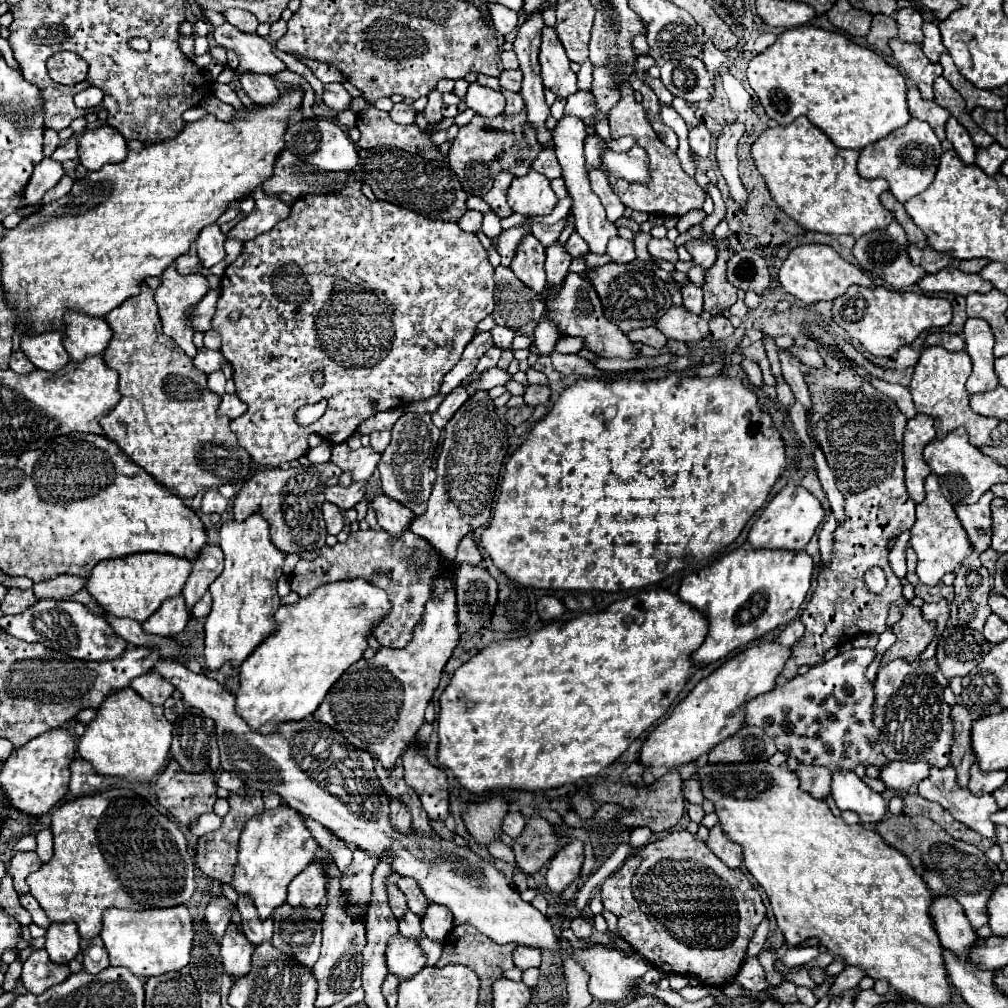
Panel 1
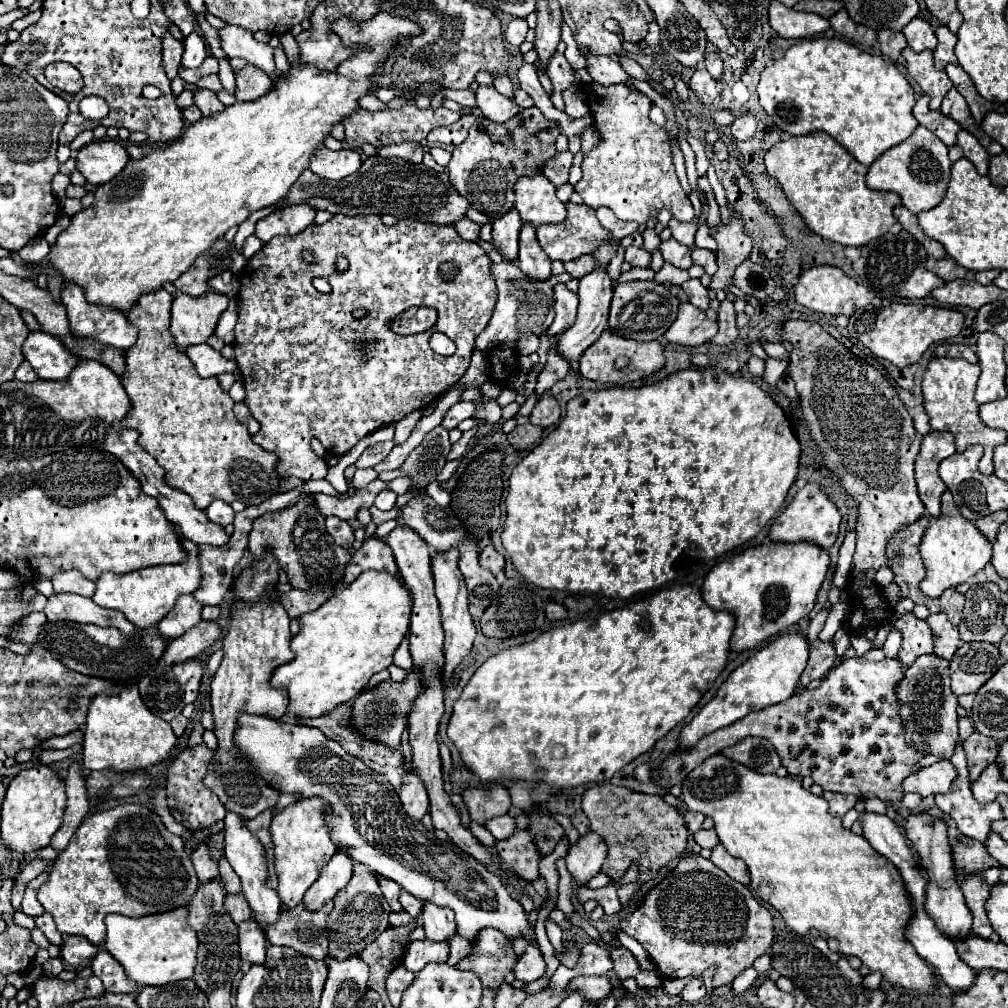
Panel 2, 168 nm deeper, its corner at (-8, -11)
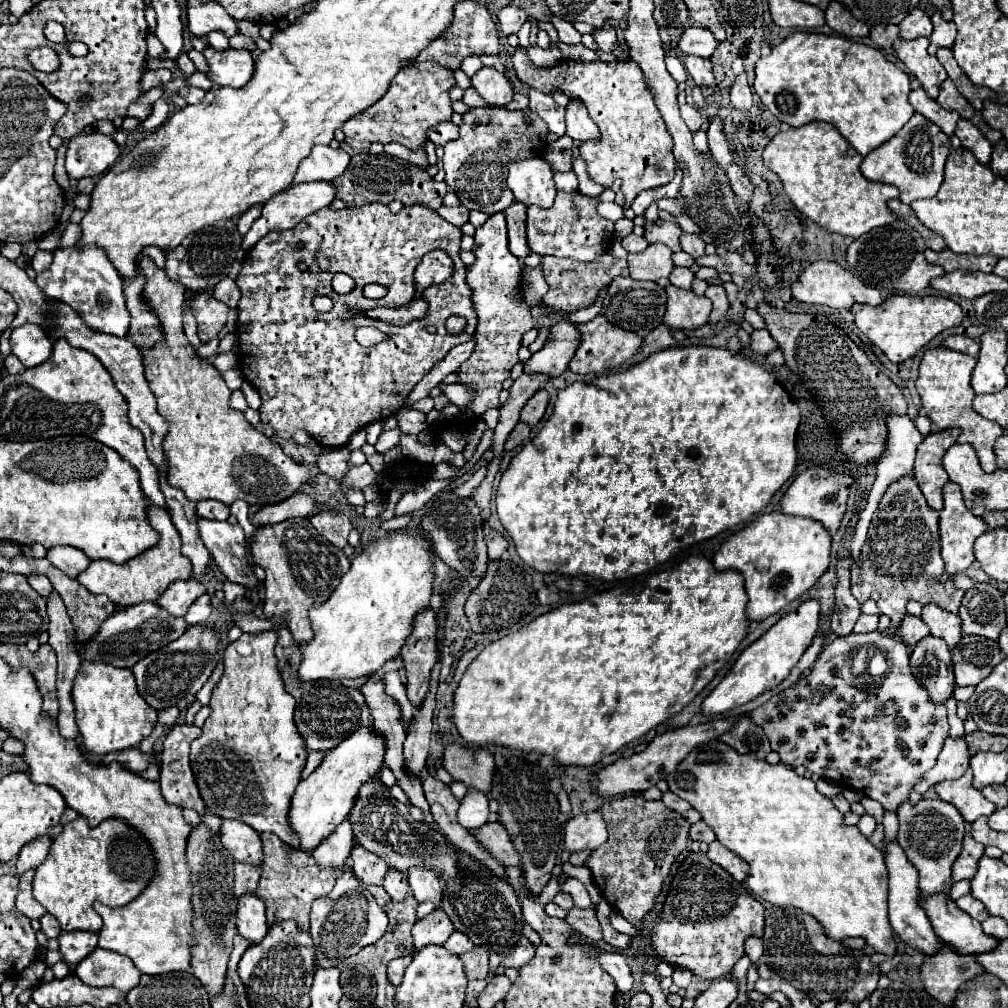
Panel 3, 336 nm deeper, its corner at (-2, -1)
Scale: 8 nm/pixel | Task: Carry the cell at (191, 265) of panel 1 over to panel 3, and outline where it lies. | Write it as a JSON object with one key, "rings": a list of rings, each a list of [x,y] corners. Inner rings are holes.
{"rings":[[[220,220],[212,226],[206,226],[206,230],[198,230],[188,238],[184,238],[184,242],[176,246],[176,250],[164,252],[168,276],[192,292],[194,290],[212,292],[216,282],[220,282],[220,268],[222,268],[222,278],[228,276],[230,266],[236,260],[236,252],[240,250],[240,242],[242,236],[238,234],[238,228],[232,220]]]}

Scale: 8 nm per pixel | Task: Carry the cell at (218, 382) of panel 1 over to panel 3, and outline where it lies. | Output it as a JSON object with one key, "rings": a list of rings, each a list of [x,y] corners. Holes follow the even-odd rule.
{"rings":[[[226,352],[226,354],[216,354],[214,358],[214,366],[220,370],[220,372],[226,372],[230,368],[234,368],[238,362],[238,356],[236,352]]]}

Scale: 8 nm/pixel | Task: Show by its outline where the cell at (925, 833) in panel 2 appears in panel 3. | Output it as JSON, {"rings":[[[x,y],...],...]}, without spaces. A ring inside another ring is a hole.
{"rings":[[[934,798],[934,800],[920,800],[918,804],[904,802],[898,810],[898,844],[906,852],[906,858],[918,870],[918,886],[924,896],[944,892],[948,894],[952,888],[952,864],[960,856],[962,840],[966,836],[966,824],[962,814],[948,802]]]}

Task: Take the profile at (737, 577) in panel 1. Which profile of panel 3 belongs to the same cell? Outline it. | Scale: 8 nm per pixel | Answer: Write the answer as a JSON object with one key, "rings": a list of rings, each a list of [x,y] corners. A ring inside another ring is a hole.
{"rings":[[[768,512],[730,536],[714,556],[714,566],[718,570],[734,568],[744,574],[748,594],[746,612],[752,622],[758,622],[776,614],[816,584],[830,566],[830,546],[832,536],[820,522],[782,512]]]}

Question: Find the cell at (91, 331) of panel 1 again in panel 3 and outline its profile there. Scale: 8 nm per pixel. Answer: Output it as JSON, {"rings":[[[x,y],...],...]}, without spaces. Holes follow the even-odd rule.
{"rings":[[[74,244],[68,248],[58,248],[54,252],[52,264],[36,276],[36,284],[48,298],[56,298],[72,306],[72,310],[76,310],[80,318],[92,326],[92,330],[100,330],[102,334],[112,334],[118,338],[128,336],[130,316],[124,302],[122,276],[114,270],[102,246]]]}

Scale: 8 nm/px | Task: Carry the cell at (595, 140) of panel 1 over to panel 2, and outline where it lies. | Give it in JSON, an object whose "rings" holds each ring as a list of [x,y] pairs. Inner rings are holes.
{"rings":[[[588,82],[582,84],[582,88],[594,114],[596,130],[602,136],[600,144],[584,156],[584,176],[574,186],[584,204],[592,208],[608,206],[618,218],[634,220],[638,224],[646,224],[648,218],[660,210],[670,210],[680,222],[692,222],[696,212],[674,172],[668,136],[648,118],[652,100],[632,92],[626,84],[600,86],[598,82]]]}

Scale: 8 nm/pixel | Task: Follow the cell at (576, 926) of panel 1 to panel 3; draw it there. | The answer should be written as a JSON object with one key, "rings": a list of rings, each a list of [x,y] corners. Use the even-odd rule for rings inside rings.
{"rings":[[[604,952],[604,954],[600,954],[598,962],[600,962],[602,968],[614,978],[614,982],[616,982],[620,994],[628,994],[628,992],[632,990],[634,978],[632,978],[630,968],[628,968],[628,964],[626,964],[626,958],[624,958],[622,954]]]}

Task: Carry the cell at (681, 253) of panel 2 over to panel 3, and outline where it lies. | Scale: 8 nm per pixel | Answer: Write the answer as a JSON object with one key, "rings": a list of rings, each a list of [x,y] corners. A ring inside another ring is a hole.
{"rings":[[[656,220],[656,222],[646,222],[644,224],[644,238],[654,244],[654,242],[660,242],[660,244],[666,244],[672,252],[680,252],[680,234],[682,234],[682,228],[676,224],[676,222],[666,222],[666,220]]]}

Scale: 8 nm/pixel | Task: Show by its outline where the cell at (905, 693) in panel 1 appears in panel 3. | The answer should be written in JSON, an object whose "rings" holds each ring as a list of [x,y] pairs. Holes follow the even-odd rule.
{"rings":[[[926,636],[920,640],[910,654],[910,668],[930,692],[932,702],[944,704],[952,696],[952,654],[944,640],[936,636]]]}

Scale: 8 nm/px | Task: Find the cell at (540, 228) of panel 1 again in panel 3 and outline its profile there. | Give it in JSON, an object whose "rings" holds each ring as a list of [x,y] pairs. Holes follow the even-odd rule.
{"rings":[[[558,192],[552,208],[528,208],[526,220],[528,248],[540,256],[574,258],[578,262],[592,262],[596,256],[604,254],[614,240],[614,224],[604,220],[596,212],[596,200],[580,192]]]}

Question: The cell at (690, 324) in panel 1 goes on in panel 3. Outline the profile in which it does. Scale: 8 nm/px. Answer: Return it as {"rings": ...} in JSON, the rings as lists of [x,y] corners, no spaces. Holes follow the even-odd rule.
{"rings":[[[668,286],[666,288],[668,304],[664,314],[664,324],[678,330],[700,328],[708,322],[712,302],[706,296],[696,296],[692,290]]]}

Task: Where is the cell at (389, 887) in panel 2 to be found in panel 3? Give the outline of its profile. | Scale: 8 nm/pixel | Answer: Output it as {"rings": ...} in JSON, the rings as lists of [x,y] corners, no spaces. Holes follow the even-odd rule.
{"rings":[[[354,846],[350,860],[352,870],[360,876],[360,880],[364,880],[364,884],[376,884],[376,886],[382,884],[384,874],[388,870],[388,864],[382,858],[364,850],[364,846]]]}

